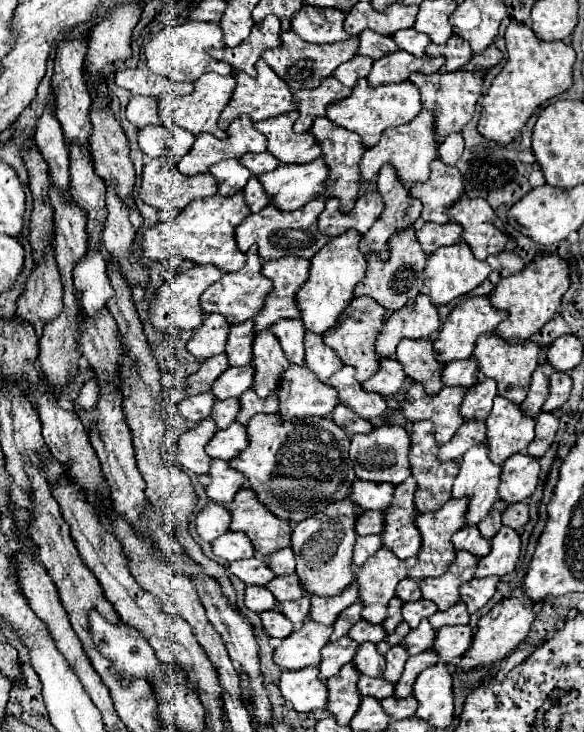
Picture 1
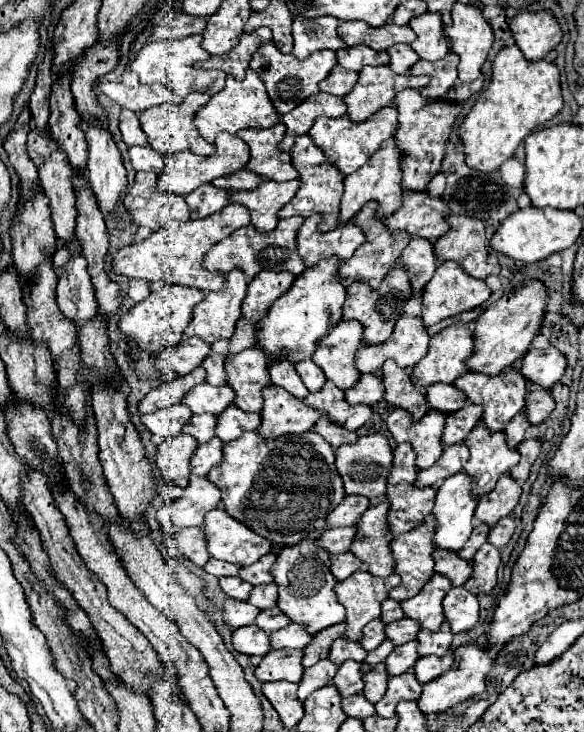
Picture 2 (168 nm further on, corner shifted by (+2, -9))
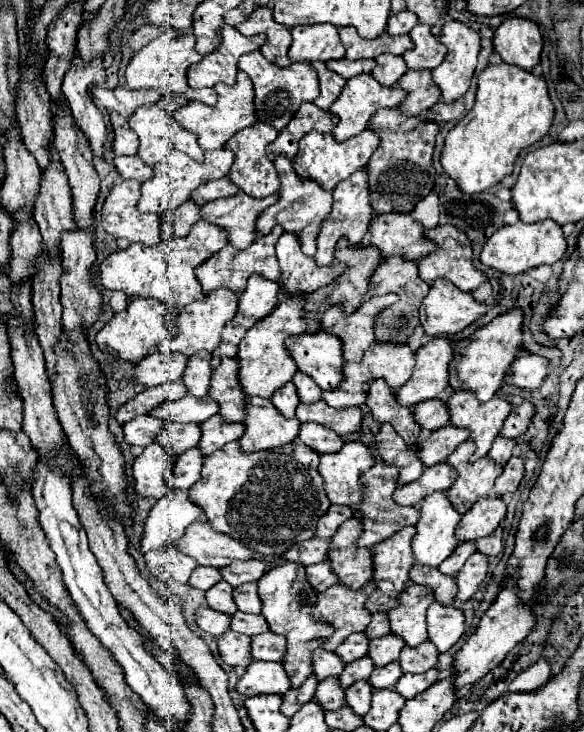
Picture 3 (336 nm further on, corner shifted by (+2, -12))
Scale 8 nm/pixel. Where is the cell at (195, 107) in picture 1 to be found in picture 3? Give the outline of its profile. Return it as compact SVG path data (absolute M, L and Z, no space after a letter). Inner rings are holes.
M161 98L159 102L155 104L149 104L149 106L143 106L143 108L137 108L137 112L129 118L129 126L133 128L133 132L139 136L139 158L149 164L149 166L155 166L157 162L161 162L169 152L173 150L181 150L185 152L187 156L191 156L193 160L197 162L203 162L203 150L199 148L197 144L197 136L183 130L177 120L173 120L173 116L169 114L171 110L175 108L181 108L181 104L187 104L189 100L187 98Z

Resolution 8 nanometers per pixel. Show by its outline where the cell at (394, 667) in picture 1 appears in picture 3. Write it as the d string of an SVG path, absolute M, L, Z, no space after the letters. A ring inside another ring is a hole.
M357 680L353 686L345 690L345 704L351 706L357 714L365 716L365 712L369 712L371 694L373 688L369 688L369 680Z

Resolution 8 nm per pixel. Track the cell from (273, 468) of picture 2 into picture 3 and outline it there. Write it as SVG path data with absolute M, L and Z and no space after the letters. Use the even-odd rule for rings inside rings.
M229 442L221 452L205 456L205 460L201 448L195 446L175 460L169 472L169 488L189 490L191 500L203 506L207 520L217 532L241 540L255 552L255 558L273 568L273 562L281 560L293 544L315 536L317 520L331 506L319 474L319 458L321 454L301 442L259 452L241 452L237 442Z

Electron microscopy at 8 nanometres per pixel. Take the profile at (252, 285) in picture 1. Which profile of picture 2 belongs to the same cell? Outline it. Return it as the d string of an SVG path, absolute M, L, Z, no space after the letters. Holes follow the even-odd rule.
M233 269L225 275L223 289L217 293L207 293L203 301L193 307L193 317L185 329L187 337L199 337L205 343L217 339L229 339L233 335L233 325L241 315L241 301L245 299L247 277Z

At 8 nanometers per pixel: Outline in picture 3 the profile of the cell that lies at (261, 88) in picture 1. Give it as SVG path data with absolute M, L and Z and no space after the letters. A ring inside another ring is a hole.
M237 72L237 82L233 86L229 84L215 84L215 90L219 94L219 100L215 106L207 106L201 102L189 102L187 106L179 108L177 112L173 112L173 118L189 132L197 134L199 138L199 146L203 150L217 150L223 148L225 142L239 132L241 128L247 126L255 126L257 120L257 112L255 112L255 104L253 104L253 82L249 80L249 76L245 76L245 72Z

